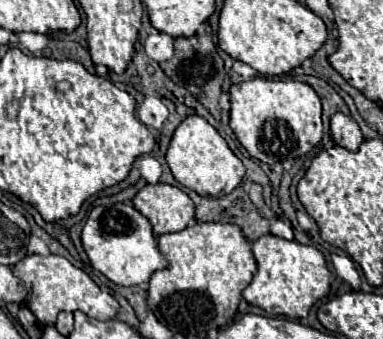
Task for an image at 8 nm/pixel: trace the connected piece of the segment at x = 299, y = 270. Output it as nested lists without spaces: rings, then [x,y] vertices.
[[[266,234],[252,244],[252,252],[258,262],[258,272],[250,286],[244,288],[242,296],[248,304],[254,304],[268,314],[288,316],[292,320],[304,320],[320,298],[330,292],[330,284],[334,280],[332,272],[326,266],[324,256],[314,246],[304,246],[300,242],[288,242],[278,236]]]

